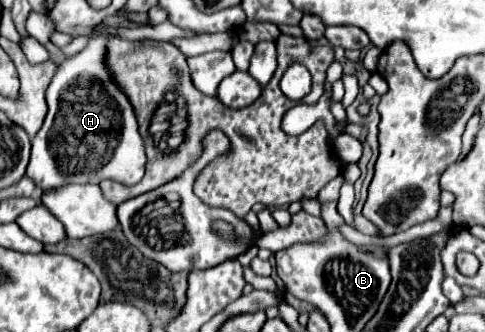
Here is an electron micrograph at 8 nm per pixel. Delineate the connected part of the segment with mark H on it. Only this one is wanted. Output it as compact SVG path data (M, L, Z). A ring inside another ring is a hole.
M97 37L79 53L69 57L47 89L49 113L41 131L33 139L27 175L41 191L67 183L99 183L113 179L135 185L145 173L145 149L137 131L133 107L111 81L103 57L109 39Z

